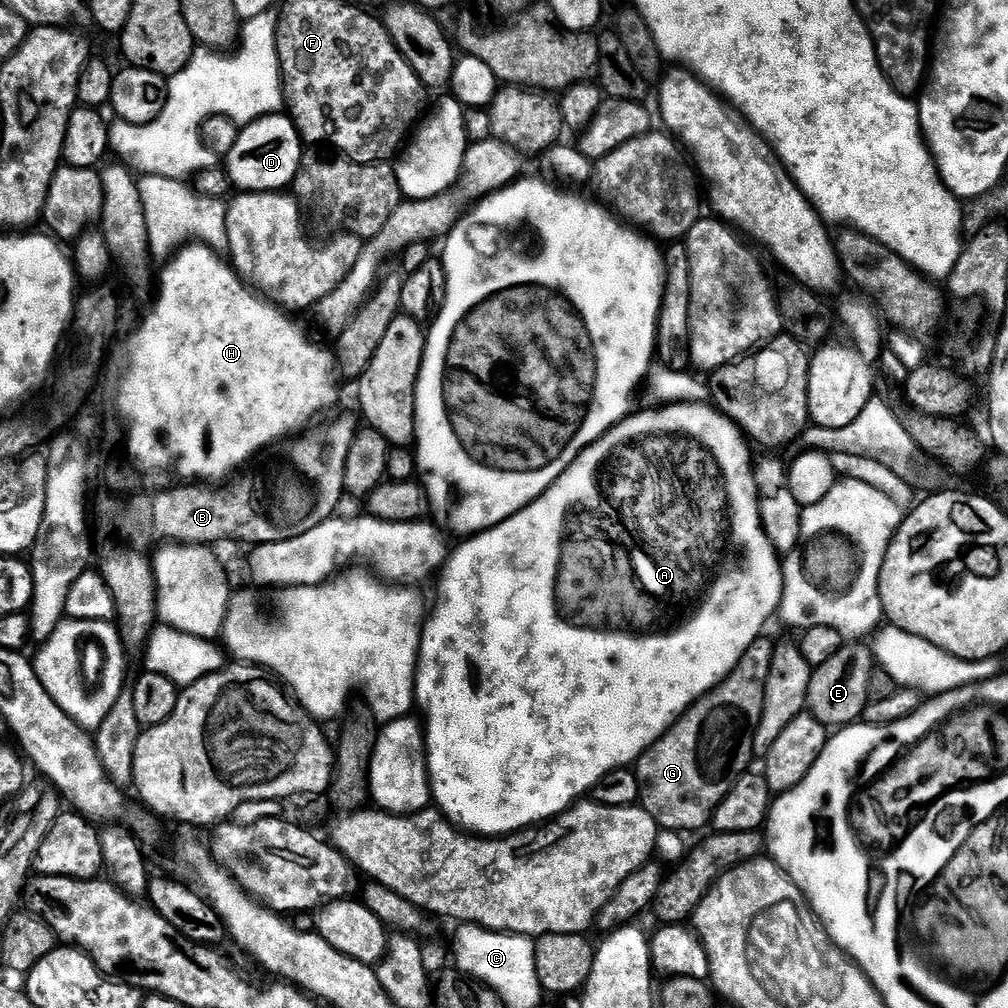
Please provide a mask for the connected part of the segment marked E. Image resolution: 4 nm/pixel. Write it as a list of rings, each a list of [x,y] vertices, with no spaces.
[[[862,642],[845,644],[830,661],[813,669],[808,691],[809,713],[828,728],[841,728],[855,723],[869,702],[873,670],[876,670],[875,656],[869,645]]]

